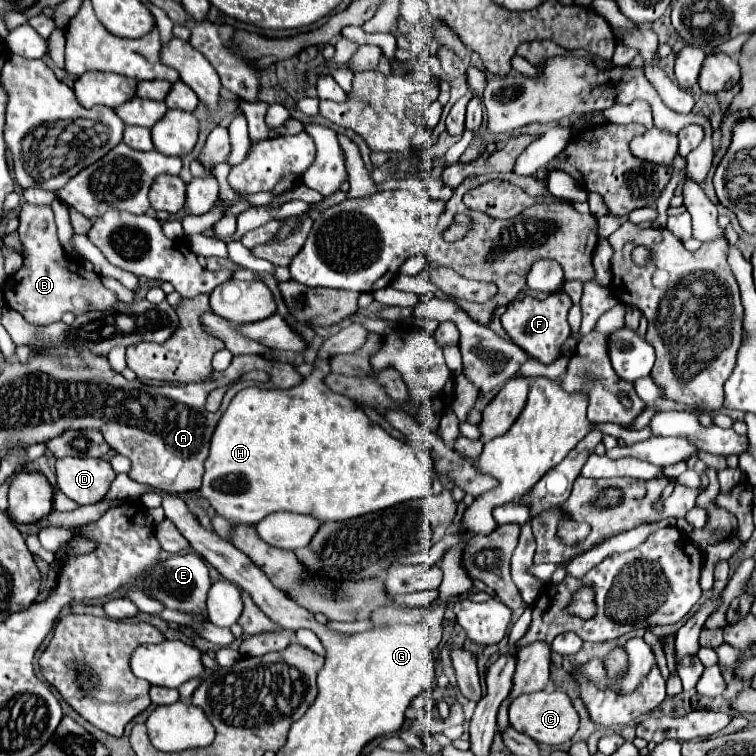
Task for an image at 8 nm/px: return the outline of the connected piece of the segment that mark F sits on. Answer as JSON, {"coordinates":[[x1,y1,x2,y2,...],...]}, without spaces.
{"coordinates":[[556,291,548,295,546,299,534,299,534,297,524,297,522,301,510,303,506,313,500,317,504,331,510,335,510,339,524,347,526,353,536,357,542,363,552,363,558,357,560,345,570,337,570,325,566,321,570,309,570,297,564,291]]}

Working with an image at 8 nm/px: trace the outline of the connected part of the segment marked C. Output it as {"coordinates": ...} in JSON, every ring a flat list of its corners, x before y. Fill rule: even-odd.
{"coordinates":[[536,691,522,695,520,699,510,703,508,711,510,711,510,725,516,731,532,737,536,743,546,743,546,745,560,745,570,741,578,731,578,723,580,723,580,717,570,697,560,691]]}

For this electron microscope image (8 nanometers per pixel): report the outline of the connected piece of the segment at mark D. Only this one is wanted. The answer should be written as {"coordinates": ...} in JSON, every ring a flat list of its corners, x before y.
{"coordinates":[[62,457,56,461,56,477,64,495,78,505,90,505,106,497,116,473,106,459]]}

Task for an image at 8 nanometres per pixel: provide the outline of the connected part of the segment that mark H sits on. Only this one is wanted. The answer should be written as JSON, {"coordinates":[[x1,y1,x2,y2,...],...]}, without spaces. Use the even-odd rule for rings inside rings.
{"coordinates":[[352,323,324,341,314,361,314,371,300,385,282,391,248,387,230,401,216,425,202,483,202,497,210,501,216,513,224,515,232,525,256,525,266,515,278,511,302,513,318,521,346,521,432,495,432,477,418,461,414,449,386,433,378,423,372,425,370,417,352,399,334,393,324,385,324,377,330,373,328,359,338,353,356,351,366,337,368,331,362,325]]}

